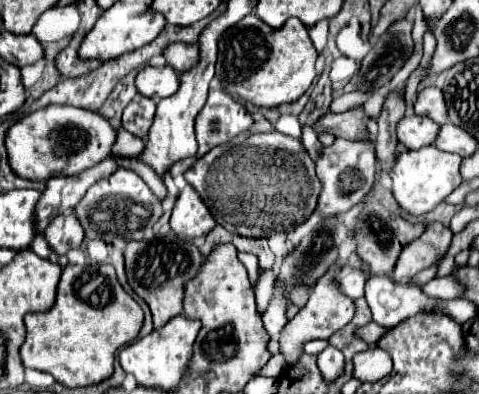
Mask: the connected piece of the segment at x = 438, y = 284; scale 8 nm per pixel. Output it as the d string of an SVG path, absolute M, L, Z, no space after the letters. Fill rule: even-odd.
M435 277L427 285L423 285L423 293L429 297L439 299L457 299L463 289L459 289L459 283L455 283L453 277Z

